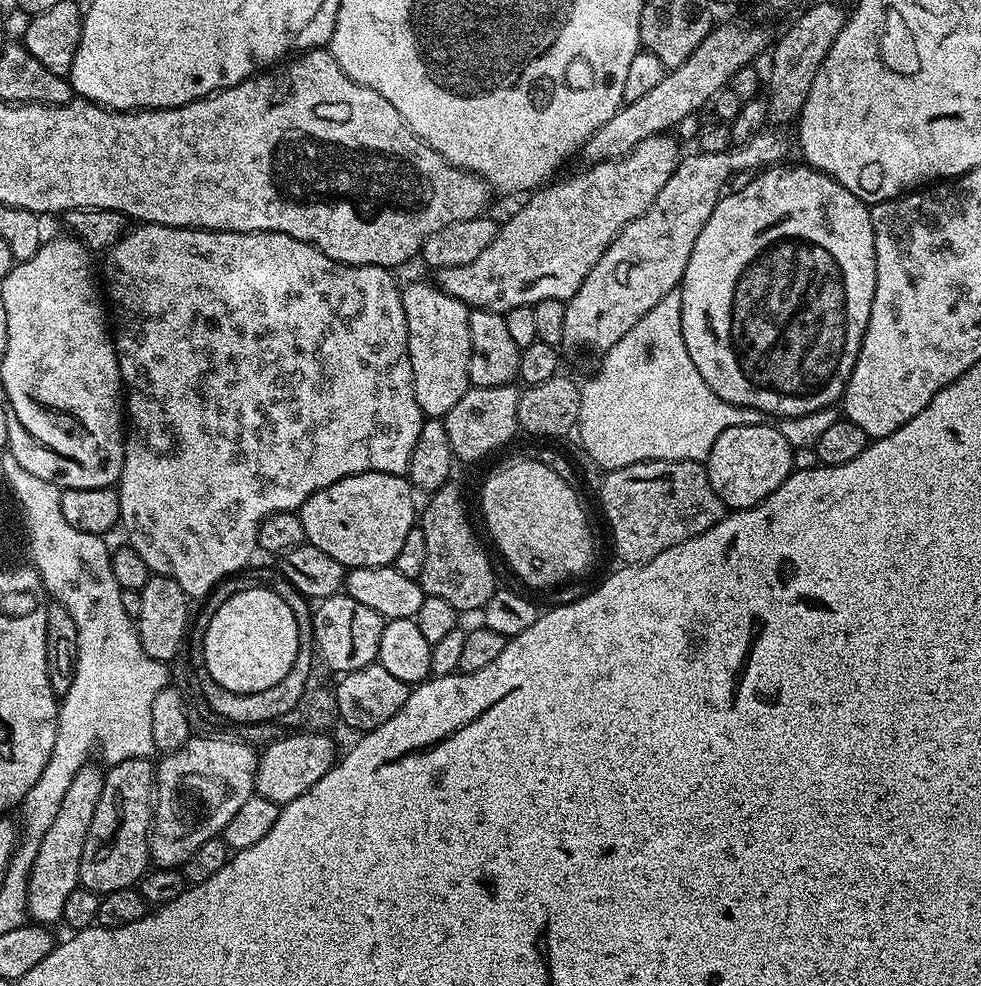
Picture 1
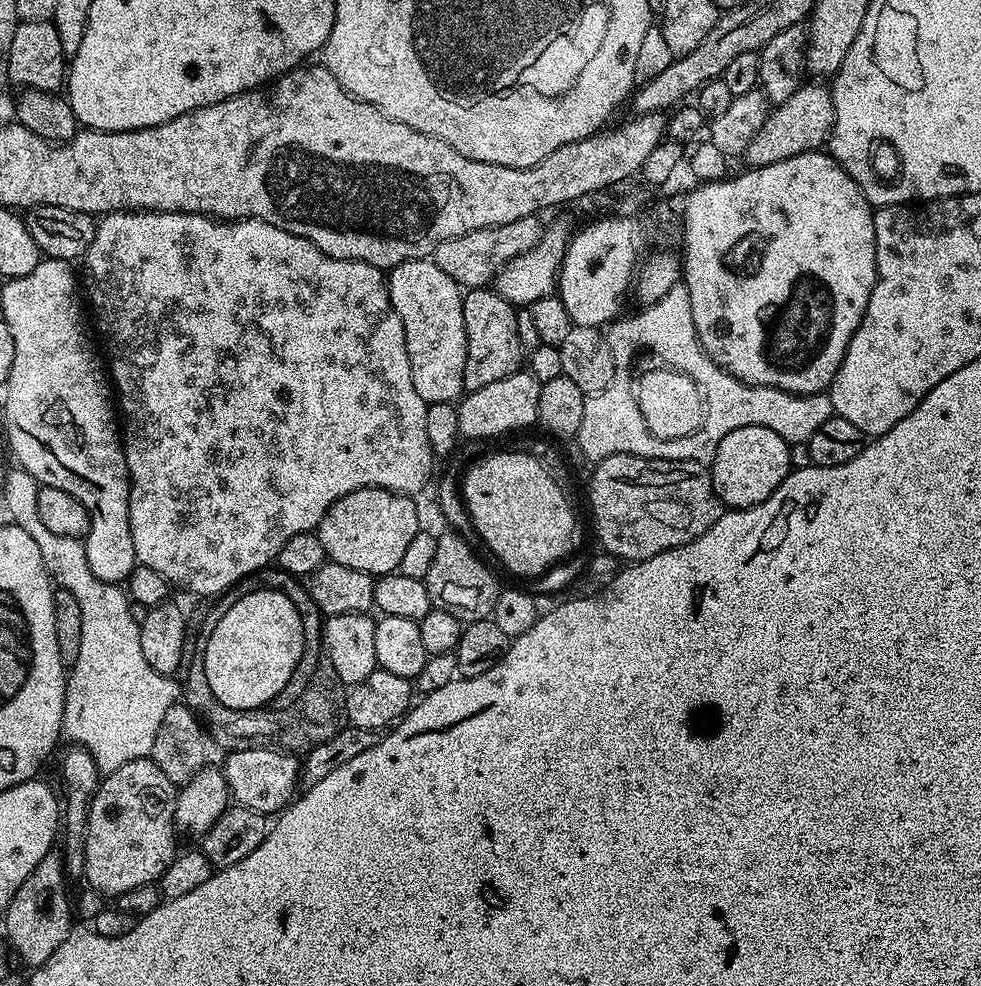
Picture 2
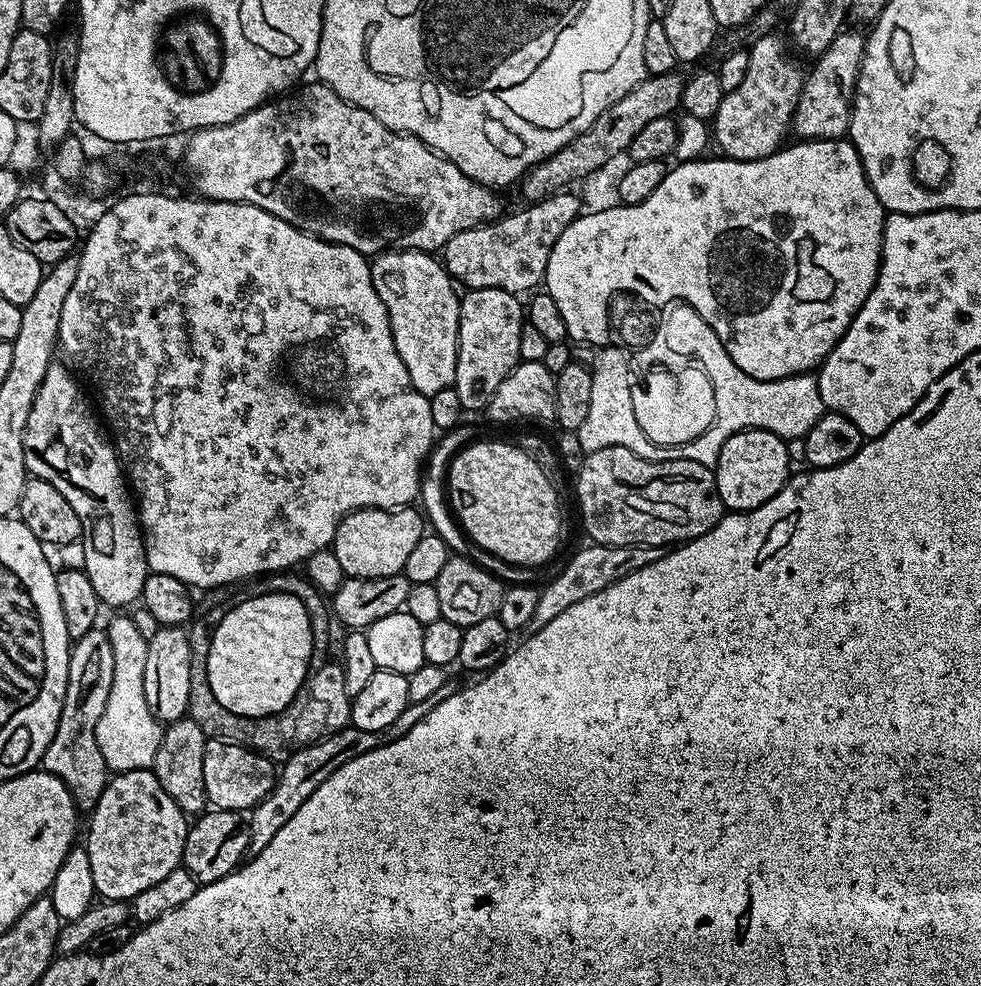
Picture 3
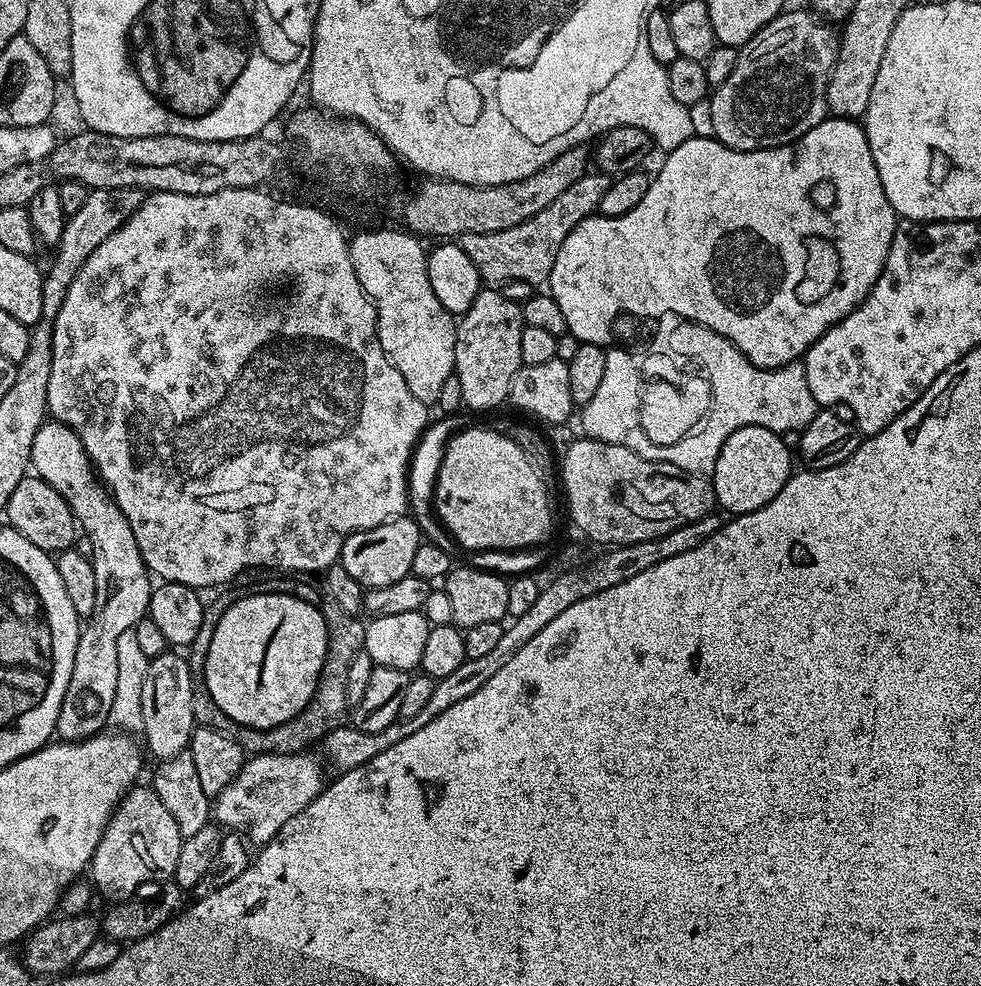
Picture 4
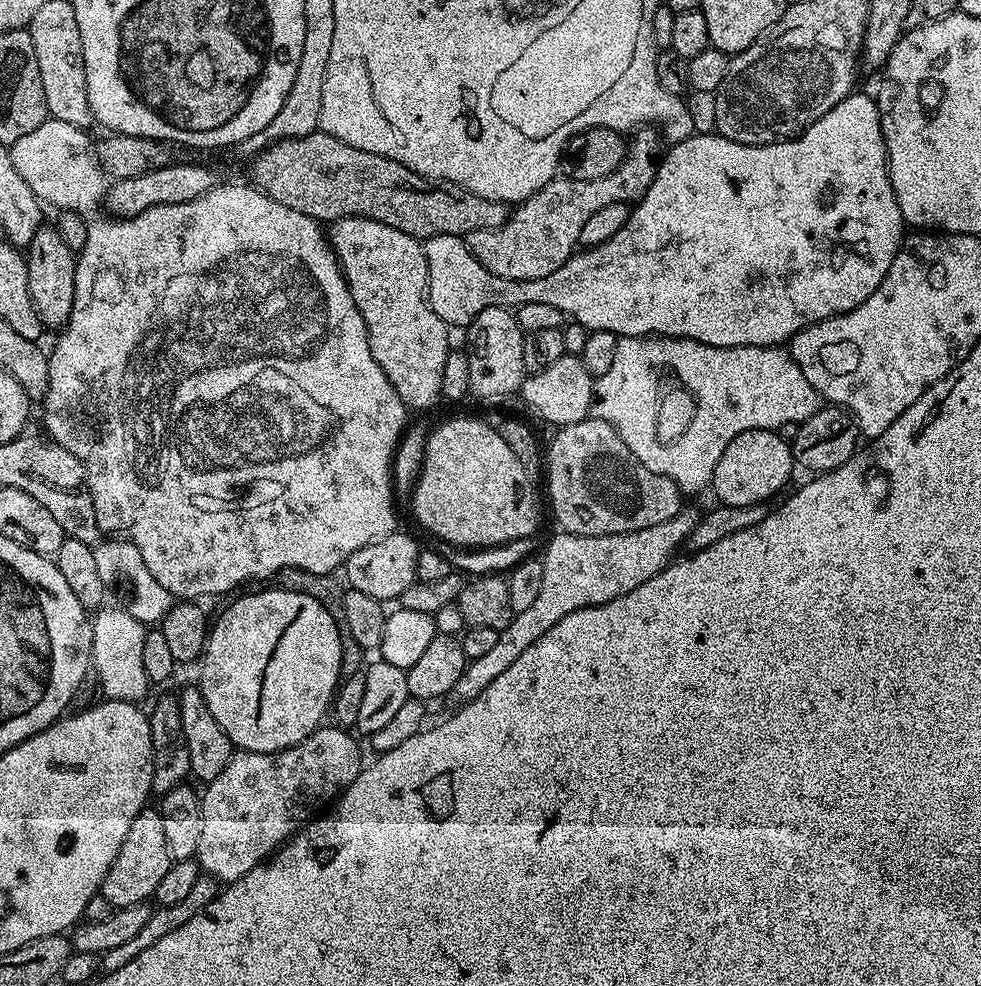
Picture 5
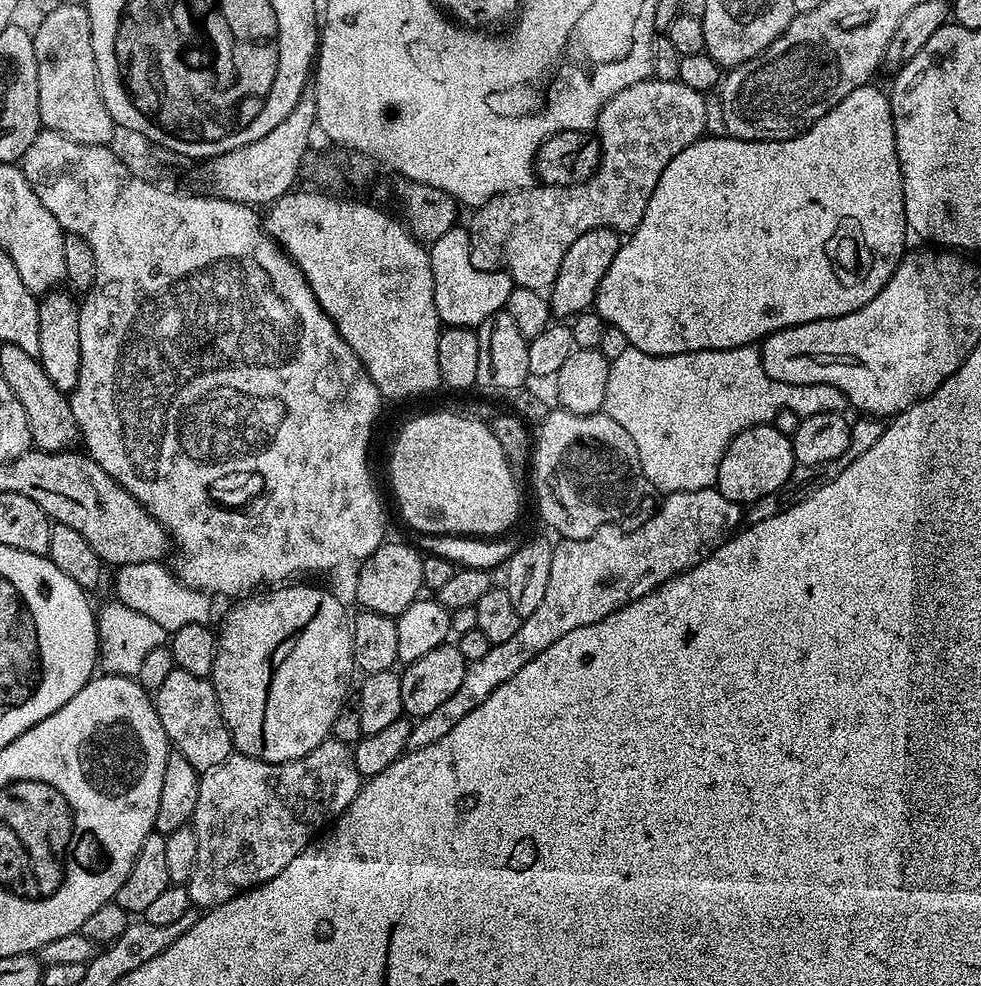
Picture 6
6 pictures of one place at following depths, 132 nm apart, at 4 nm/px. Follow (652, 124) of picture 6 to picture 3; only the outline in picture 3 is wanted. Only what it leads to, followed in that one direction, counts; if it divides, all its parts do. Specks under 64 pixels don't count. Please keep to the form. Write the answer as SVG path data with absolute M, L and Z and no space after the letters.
M565 190L524 207L528 208L513 216L504 214L498 220L462 230L462 234L454 234L454 238L446 242L442 263L457 285L465 284L463 287L468 290L497 288L517 294L531 293L543 285L550 250L554 250L554 242L562 238L562 230L581 215L581 197L575 191Z

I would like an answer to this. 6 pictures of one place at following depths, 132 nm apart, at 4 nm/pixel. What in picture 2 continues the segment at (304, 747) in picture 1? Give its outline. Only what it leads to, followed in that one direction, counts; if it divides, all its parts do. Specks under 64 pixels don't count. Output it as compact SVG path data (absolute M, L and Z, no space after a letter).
M244 746L239 750L229 751L223 760L222 771L226 778L229 797L239 807L265 814L276 814L287 808L297 795L301 761L293 753L282 752L278 748Z

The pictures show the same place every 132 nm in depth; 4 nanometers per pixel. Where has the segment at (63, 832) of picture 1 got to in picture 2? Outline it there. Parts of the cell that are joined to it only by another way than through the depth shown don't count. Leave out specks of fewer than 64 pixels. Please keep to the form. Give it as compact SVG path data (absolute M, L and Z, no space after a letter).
M53 850L34 866L34 874L22 882L18 894L10 902L10 906L2 914L4 920L3 935L8 941L9 949L21 960L28 964L29 969L40 968L66 942L74 931L74 904L68 901L68 888L64 885L66 873L64 862L59 851Z

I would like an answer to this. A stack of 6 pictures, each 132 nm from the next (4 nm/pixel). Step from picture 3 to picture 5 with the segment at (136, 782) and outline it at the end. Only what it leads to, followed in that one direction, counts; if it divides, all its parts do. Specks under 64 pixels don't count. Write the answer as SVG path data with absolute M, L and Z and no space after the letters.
M159 811L140 812L126 834L126 842L122 842L122 850L118 850L118 858L114 858L112 869L102 882L99 895L108 899L113 909L151 901L158 890L158 882L162 882L162 877L172 863L172 855L166 850L166 833Z

